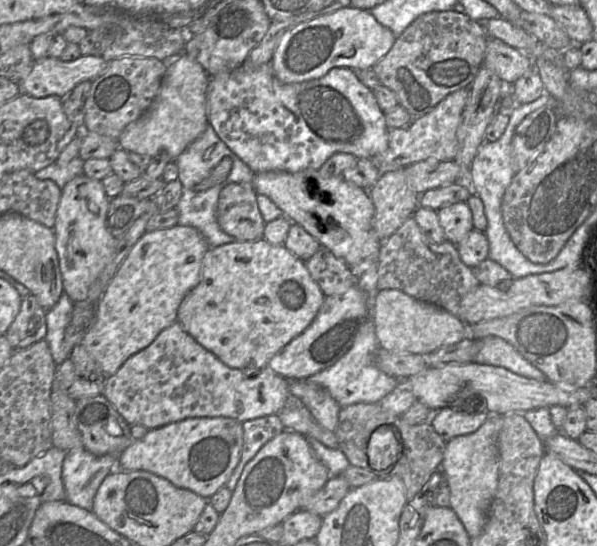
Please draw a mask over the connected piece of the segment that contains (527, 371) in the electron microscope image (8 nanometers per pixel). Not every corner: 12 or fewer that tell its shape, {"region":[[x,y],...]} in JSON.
{"region":[[482,339],[474,363],[502,367],[525,378],[547,380],[512,345]]}

